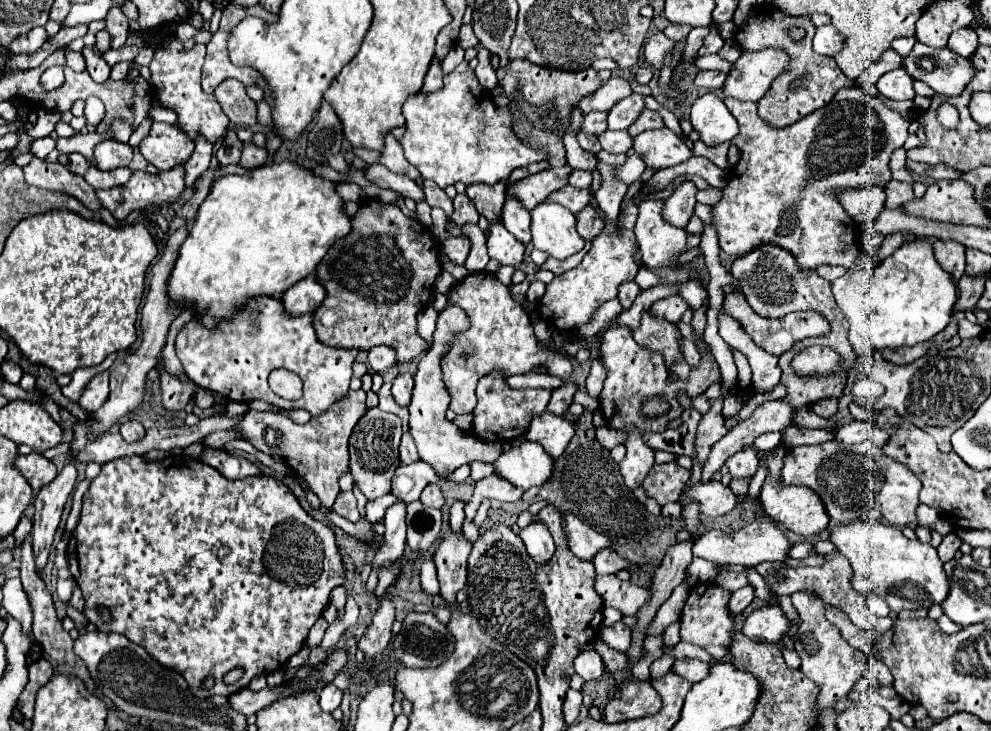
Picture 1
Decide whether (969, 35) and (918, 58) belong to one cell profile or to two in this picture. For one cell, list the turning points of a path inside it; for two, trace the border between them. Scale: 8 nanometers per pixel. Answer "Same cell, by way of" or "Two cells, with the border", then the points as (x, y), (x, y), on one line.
Two cells, with the border (947, 47), (952, 52), (955, 52), (960, 56), (970, 59)

